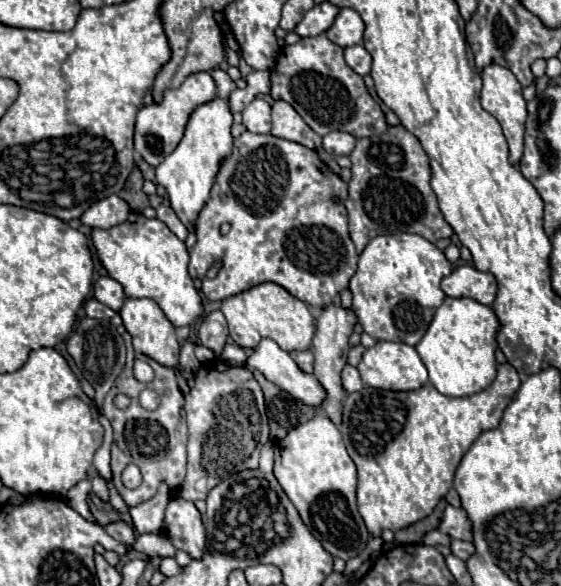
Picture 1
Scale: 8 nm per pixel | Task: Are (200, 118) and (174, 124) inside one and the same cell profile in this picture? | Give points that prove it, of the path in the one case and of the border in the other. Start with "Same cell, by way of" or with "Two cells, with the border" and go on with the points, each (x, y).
Two cells, with the border (156, 167), (176, 149), (180, 140), (182, 140), (186, 124), (194, 108), (204, 104), (204, 102), (213, 100), (217, 95)

